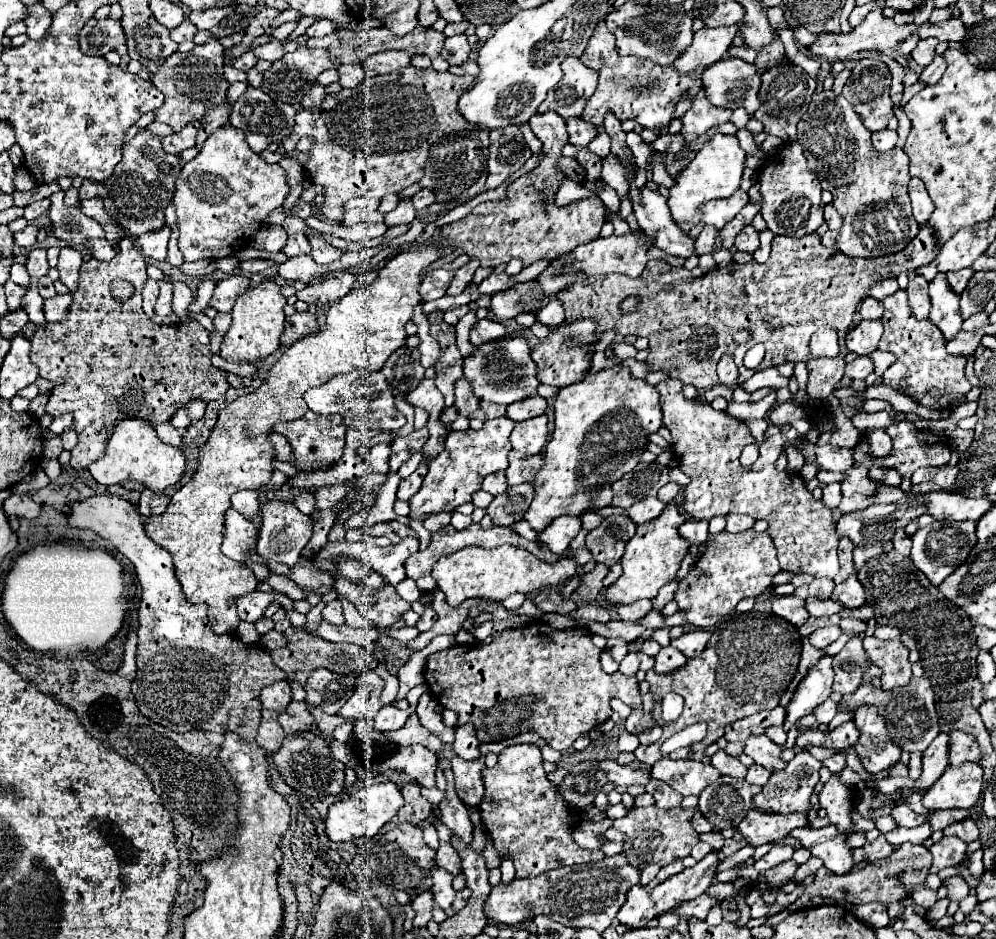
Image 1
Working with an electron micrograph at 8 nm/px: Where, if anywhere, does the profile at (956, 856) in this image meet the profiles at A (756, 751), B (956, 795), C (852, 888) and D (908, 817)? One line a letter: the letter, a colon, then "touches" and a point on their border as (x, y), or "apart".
A: apart
B: apart
C: touches (931, 860)
D: apart

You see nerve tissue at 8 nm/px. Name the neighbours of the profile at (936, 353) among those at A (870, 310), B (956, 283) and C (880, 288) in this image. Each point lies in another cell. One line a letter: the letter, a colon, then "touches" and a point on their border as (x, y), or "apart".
A: touches (882, 309)
B: apart
C: touches (889, 295)

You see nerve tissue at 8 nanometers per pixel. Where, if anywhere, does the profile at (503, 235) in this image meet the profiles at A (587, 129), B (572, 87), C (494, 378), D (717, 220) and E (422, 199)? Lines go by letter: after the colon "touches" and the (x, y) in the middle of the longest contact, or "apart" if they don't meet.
A: touches (566, 129)
B: touches (552, 112)
C: apart
D: apart
E: apart

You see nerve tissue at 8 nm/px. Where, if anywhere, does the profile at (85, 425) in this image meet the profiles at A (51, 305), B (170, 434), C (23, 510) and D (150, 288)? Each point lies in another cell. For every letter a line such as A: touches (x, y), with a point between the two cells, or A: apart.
A: touches (65, 314)
B: touches (161, 423)
C: apart
D: touches (142, 300)

